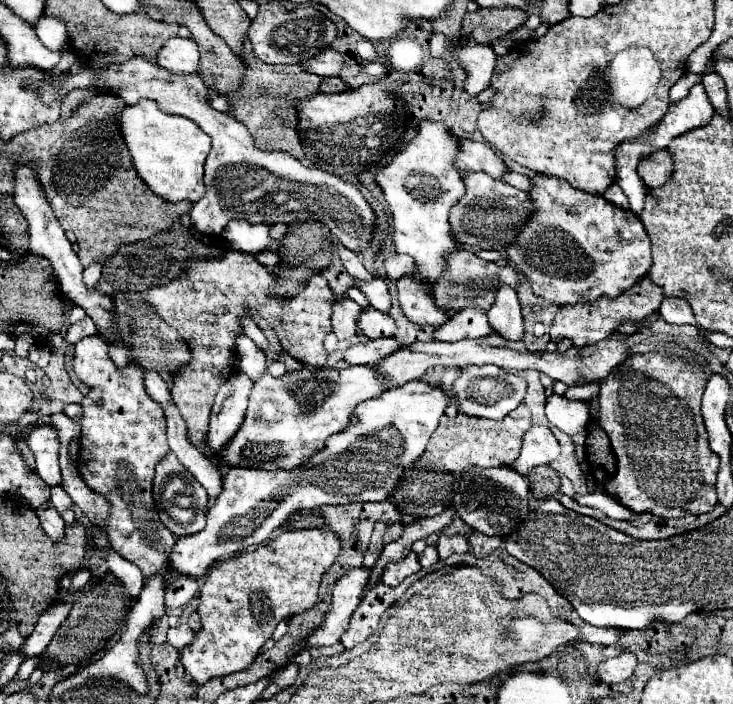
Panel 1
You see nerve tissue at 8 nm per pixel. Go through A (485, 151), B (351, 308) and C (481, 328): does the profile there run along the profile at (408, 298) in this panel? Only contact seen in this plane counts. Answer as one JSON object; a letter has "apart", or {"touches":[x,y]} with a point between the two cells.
{"A":{"touches":[456,156]},"B":"apart","C":{"touches":[446,322]}}

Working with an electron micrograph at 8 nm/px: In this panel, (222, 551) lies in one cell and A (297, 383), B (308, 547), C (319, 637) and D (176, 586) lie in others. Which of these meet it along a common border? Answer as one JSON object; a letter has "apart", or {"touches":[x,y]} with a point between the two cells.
{"A":{"touches":[331,435]},"B":{"touches":[239,553]},"C":"apart","D":{"touches":[183,576]}}

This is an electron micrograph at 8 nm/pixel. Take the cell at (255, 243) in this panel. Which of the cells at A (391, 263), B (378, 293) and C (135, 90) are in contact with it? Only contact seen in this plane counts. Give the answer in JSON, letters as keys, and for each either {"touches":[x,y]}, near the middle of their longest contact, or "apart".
{"A":"apart","B":"apart","C":{"touches":[244,221]}}

